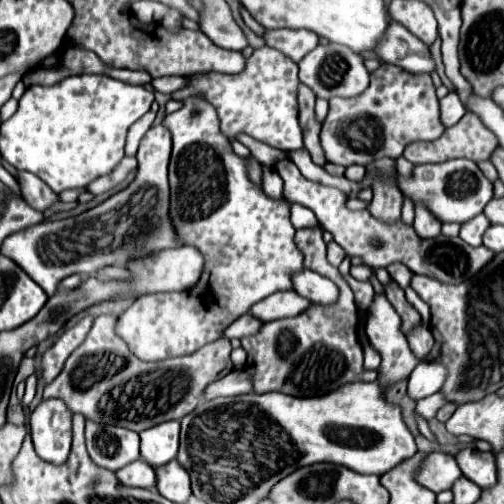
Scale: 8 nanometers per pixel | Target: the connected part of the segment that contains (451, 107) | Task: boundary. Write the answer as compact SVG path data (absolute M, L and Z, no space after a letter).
M449 92L443 100L439 100L439 104L441 104L441 122L443 122L445 128L459 122L461 116L467 112L465 106L461 104L457 92Z

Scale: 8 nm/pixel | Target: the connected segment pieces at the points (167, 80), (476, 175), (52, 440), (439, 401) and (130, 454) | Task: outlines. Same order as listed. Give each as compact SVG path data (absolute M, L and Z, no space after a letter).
M167 76L161 78L155 78L151 84L157 92L163 92L163 94L171 94L179 88L183 88L183 84L187 84L189 77L183 76Z
M457 158L441 164L419 164L413 168L409 178L395 174L395 186L403 196L411 198L413 204L423 204L439 222L463 224L473 216L481 214L485 204L493 198L493 184L483 176L475 162Z
M43 400L29 416L31 438L39 458L51 464L67 460L71 450L71 410L63 400Z
M433 394L429 398L423 398L423 400L417 400L417 406L415 406L415 412L421 414L423 418L433 418L435 412L445 404L443 396L441 394Z
M87 420L85 440L91 460L113 472L139 458L139 434L127 428Z

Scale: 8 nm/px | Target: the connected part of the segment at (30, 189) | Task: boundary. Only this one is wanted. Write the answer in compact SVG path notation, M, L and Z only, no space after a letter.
M19 172L17 182L19 182L19 188L21 188L23 200L31 208L37 208L39 212L43 212L51 204L57 202L57 194L51 192L51 188L47 188L47 184L43 184L43 180L39 180L39 176L35 176L31 172Z

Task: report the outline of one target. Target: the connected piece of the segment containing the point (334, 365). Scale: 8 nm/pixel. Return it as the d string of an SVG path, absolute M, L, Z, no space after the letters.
M321 228L297 230L295 246L303 254L303 266L307 270L319 272L339 286L339 298L335 304L311 304L307 310L293 318L267 322L263 324L259 334L251 338L251 342L243 342L241 338L241 346L247 352L245 370L253 376L255 392L283 392L289 396L309 398L327 394L345 382L377 380L377 372L363 368L363 348L355 332L357 306L353 300L353 292L341 278L339 270L327 262Z

